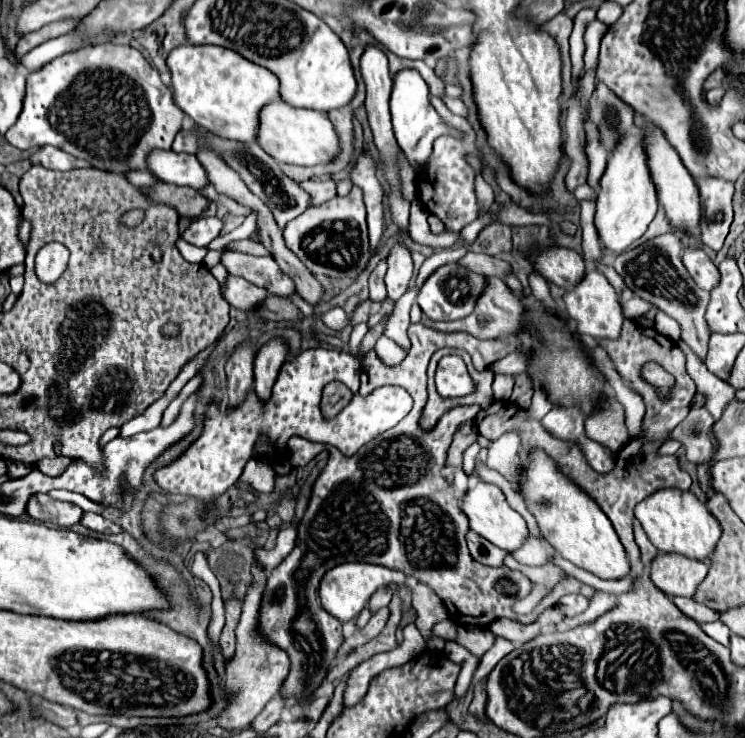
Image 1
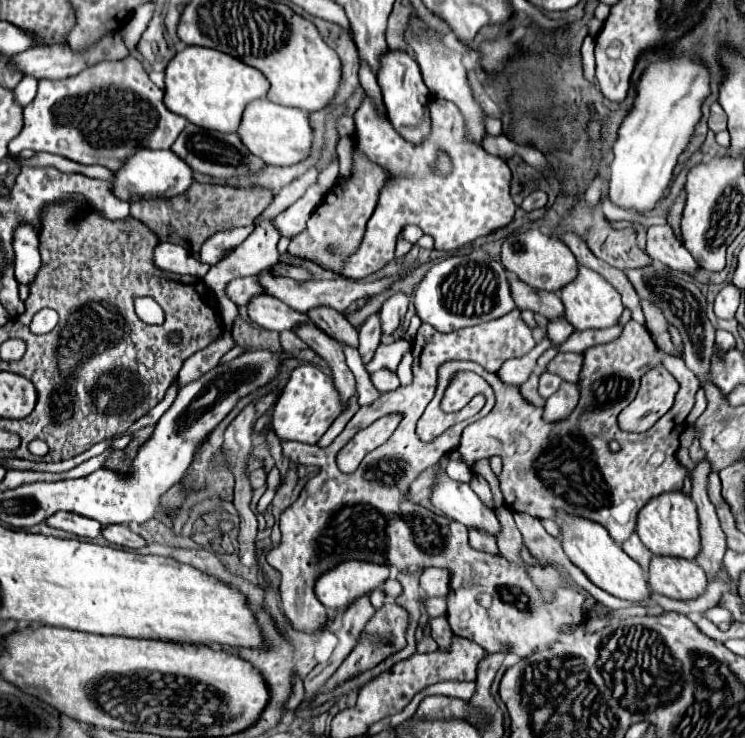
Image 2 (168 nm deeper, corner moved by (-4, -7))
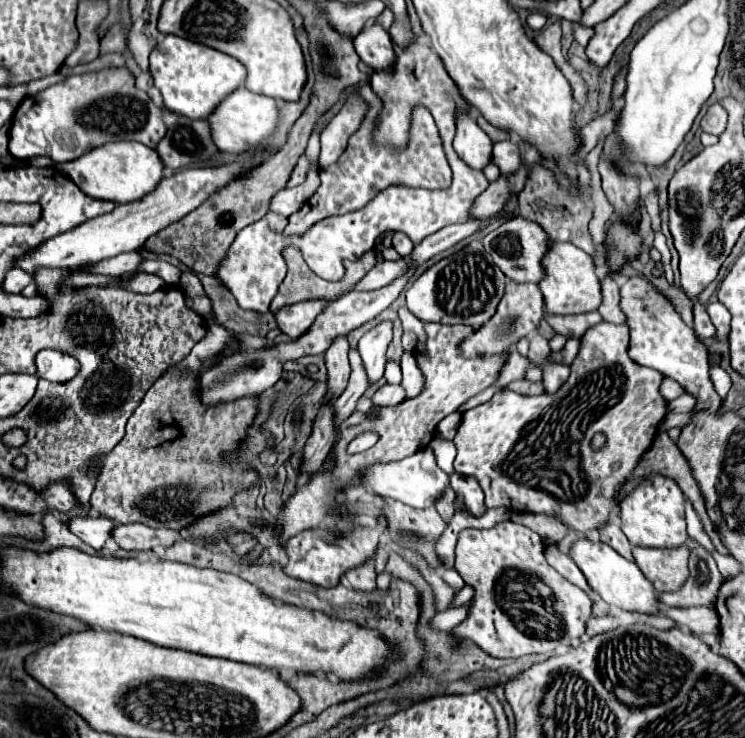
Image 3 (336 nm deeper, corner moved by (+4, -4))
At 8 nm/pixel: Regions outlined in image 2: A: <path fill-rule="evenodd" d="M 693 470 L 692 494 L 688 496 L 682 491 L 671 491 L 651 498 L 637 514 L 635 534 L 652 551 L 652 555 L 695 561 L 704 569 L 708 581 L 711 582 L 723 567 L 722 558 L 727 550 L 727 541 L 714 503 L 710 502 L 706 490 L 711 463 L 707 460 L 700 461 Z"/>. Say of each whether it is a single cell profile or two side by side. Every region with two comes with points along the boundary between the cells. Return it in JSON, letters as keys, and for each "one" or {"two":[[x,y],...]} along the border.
{"A":{"two":[[690,495],[690,499],[695,504],[700,539],[700,548],[694,558],[695,560]]}}

